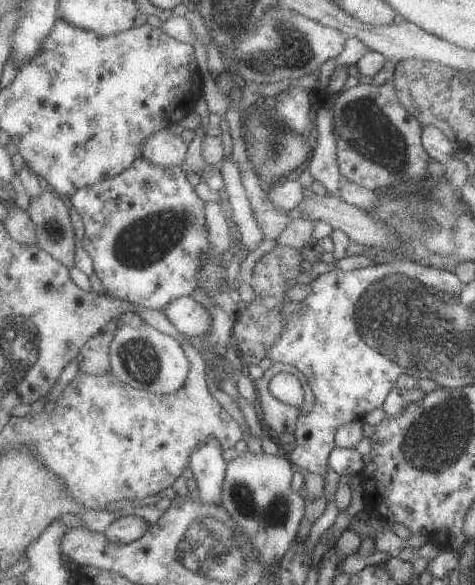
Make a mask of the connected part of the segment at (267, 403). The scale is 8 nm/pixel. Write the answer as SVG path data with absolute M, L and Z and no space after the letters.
M275 363L269 369L263 371L263 376L260 379L253 382L257 398L261 404L263 419L270 427L274 437L286 433L295 434L298 419L312 411L317 401L315 392L310 386L306 390L306 402L302 408L286 404L272 394L269 387L271 378L274 378L278 373L292 372L292 370L294 370L292 365L286 366L286 363Z

